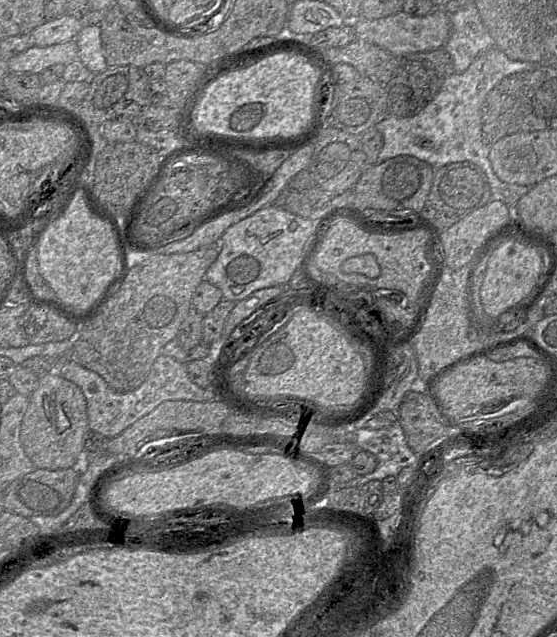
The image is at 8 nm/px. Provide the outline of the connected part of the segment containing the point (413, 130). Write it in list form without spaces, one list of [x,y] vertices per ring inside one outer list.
[[[497,47],[480,54],[463,72],[454,72],[443,78],[436,96],[418,113],[408,117],[389,115],[375,125],[383,136],[383,147],[377,162],[399,155],[416,157],[434,169],[456,162],[472,162],[485,173],[491,190],[491,200],[498,200],[509,207],[515,206],[530,187],[502,182],[492,169],[489,160],[490,145],[483,140],[482,105],[487,94],[503,78],[533,69],[541,64],[510,59]]]

